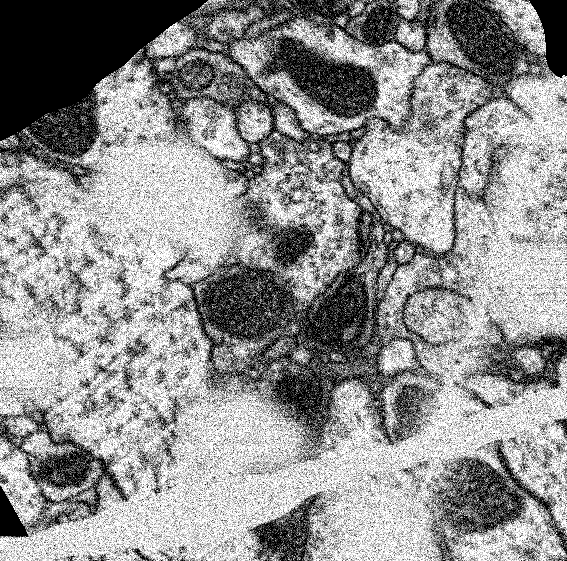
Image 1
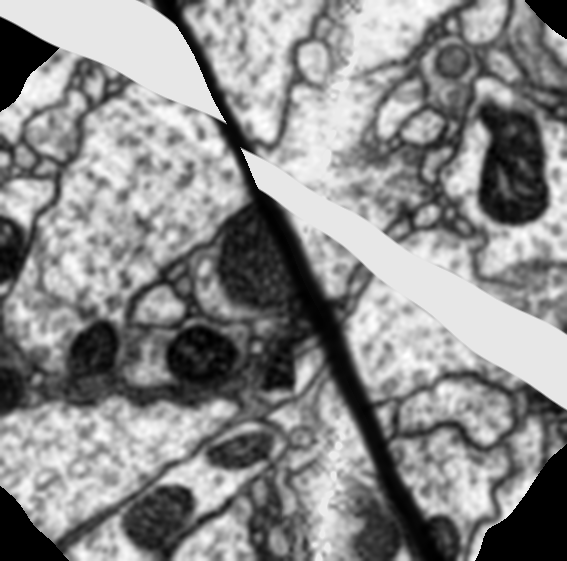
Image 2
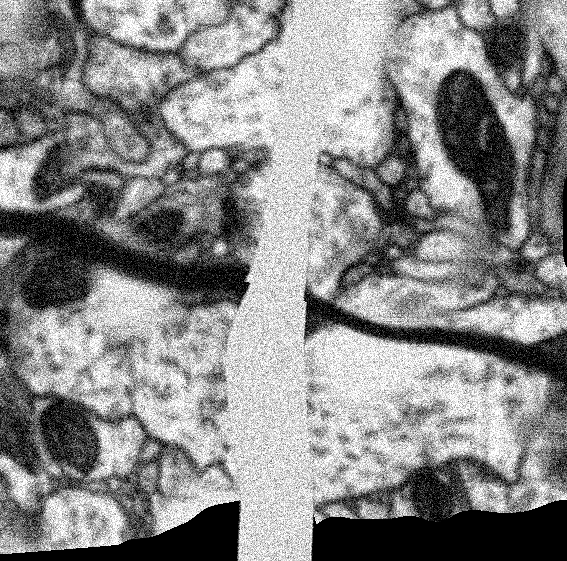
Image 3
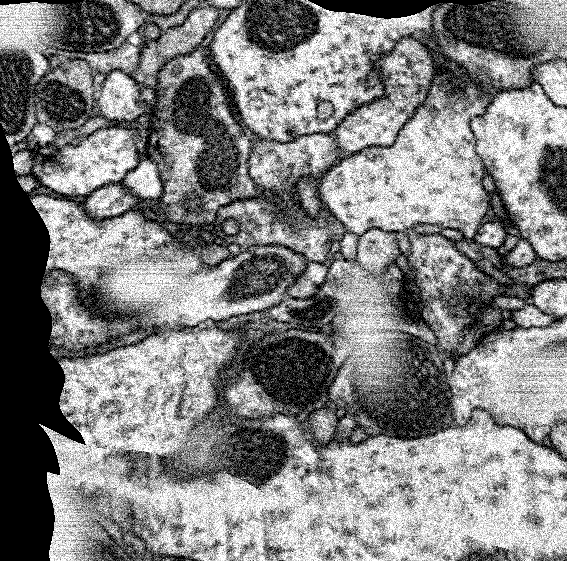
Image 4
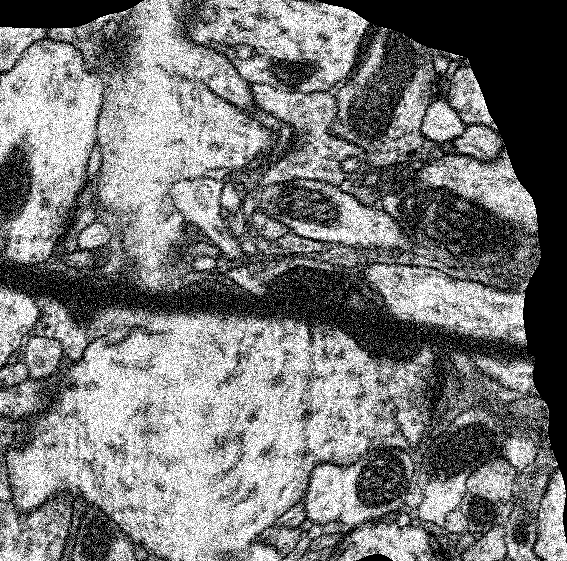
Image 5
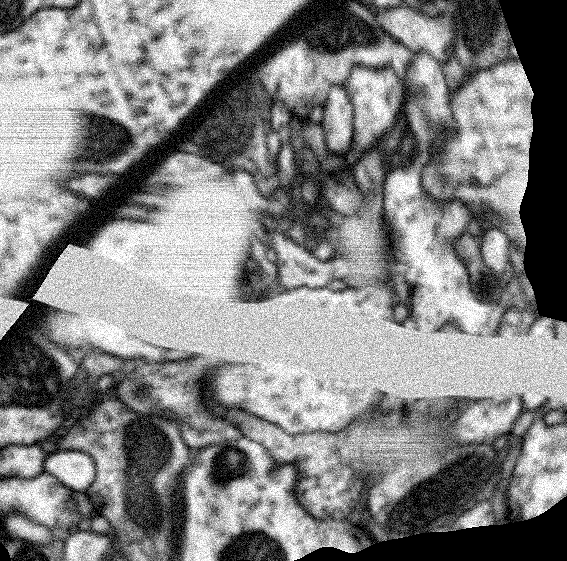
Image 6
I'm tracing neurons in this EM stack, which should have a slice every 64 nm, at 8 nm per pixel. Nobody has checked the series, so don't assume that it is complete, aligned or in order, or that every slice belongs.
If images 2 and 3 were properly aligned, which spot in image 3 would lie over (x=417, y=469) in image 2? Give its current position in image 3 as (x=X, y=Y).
(x=174, y=6)

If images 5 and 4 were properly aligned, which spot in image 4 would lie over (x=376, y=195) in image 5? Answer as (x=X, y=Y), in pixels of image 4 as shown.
(x=201, y=260)

